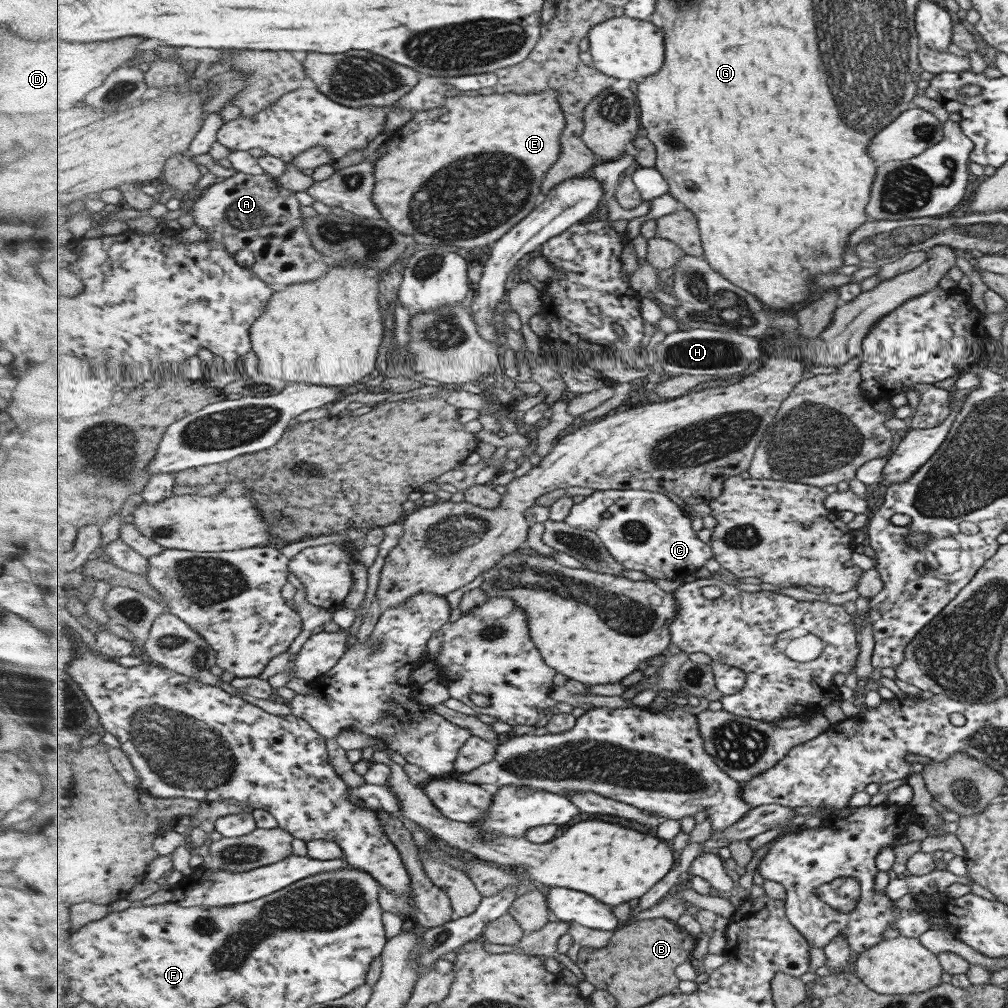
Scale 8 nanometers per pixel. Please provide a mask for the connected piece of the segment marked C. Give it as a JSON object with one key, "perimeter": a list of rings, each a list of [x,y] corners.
{"perimeter":[[[598,490],[591,493],[588,497],[585,497],[580,503],[575,503],[575,506],[571,509],[569,516],[566,520],[571,526],[576,529],[593,531],[599,535],[599,538],[603,541],[605,547],[607,547],[611,554],[616,558],[617,562],[620,562],[625,568],[631,570],[639,570],[652,578],[660,578],[665,580],[686,580],[688,577],[693,576],[698,572],[702,566],[707,564],[709,558],[714,558],[714,550],[710,543],[705,543],[699,540],[697,533],[693,530],[693,524],[691,524],[691,517],[687,512],[683,510],[683,507],[679,507],[669,496],[661,493],[654,493],[646,490]]]}

